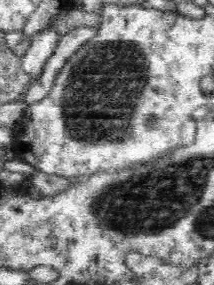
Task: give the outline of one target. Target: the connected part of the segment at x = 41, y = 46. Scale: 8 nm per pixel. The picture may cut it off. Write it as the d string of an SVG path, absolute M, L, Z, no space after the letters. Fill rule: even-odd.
M50 27L32 36L31 44L22 58L24 73L32 81L36 82L42 77L46 62L56 48L58 38L60 34Z

